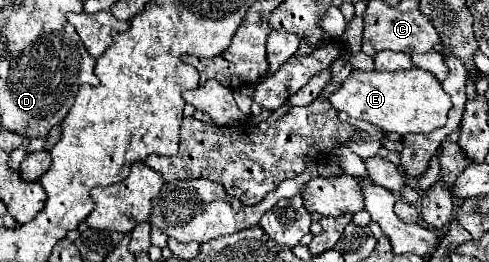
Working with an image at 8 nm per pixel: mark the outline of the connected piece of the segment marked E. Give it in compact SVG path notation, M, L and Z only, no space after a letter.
M417 67L395 73L353 69L341 87L331 93L329 101L337 111L345 111L349 117L369 121L383 131L395 131L399 135L431 133L447 123L447 113L451 109L451 99L441 83L429 71Z

